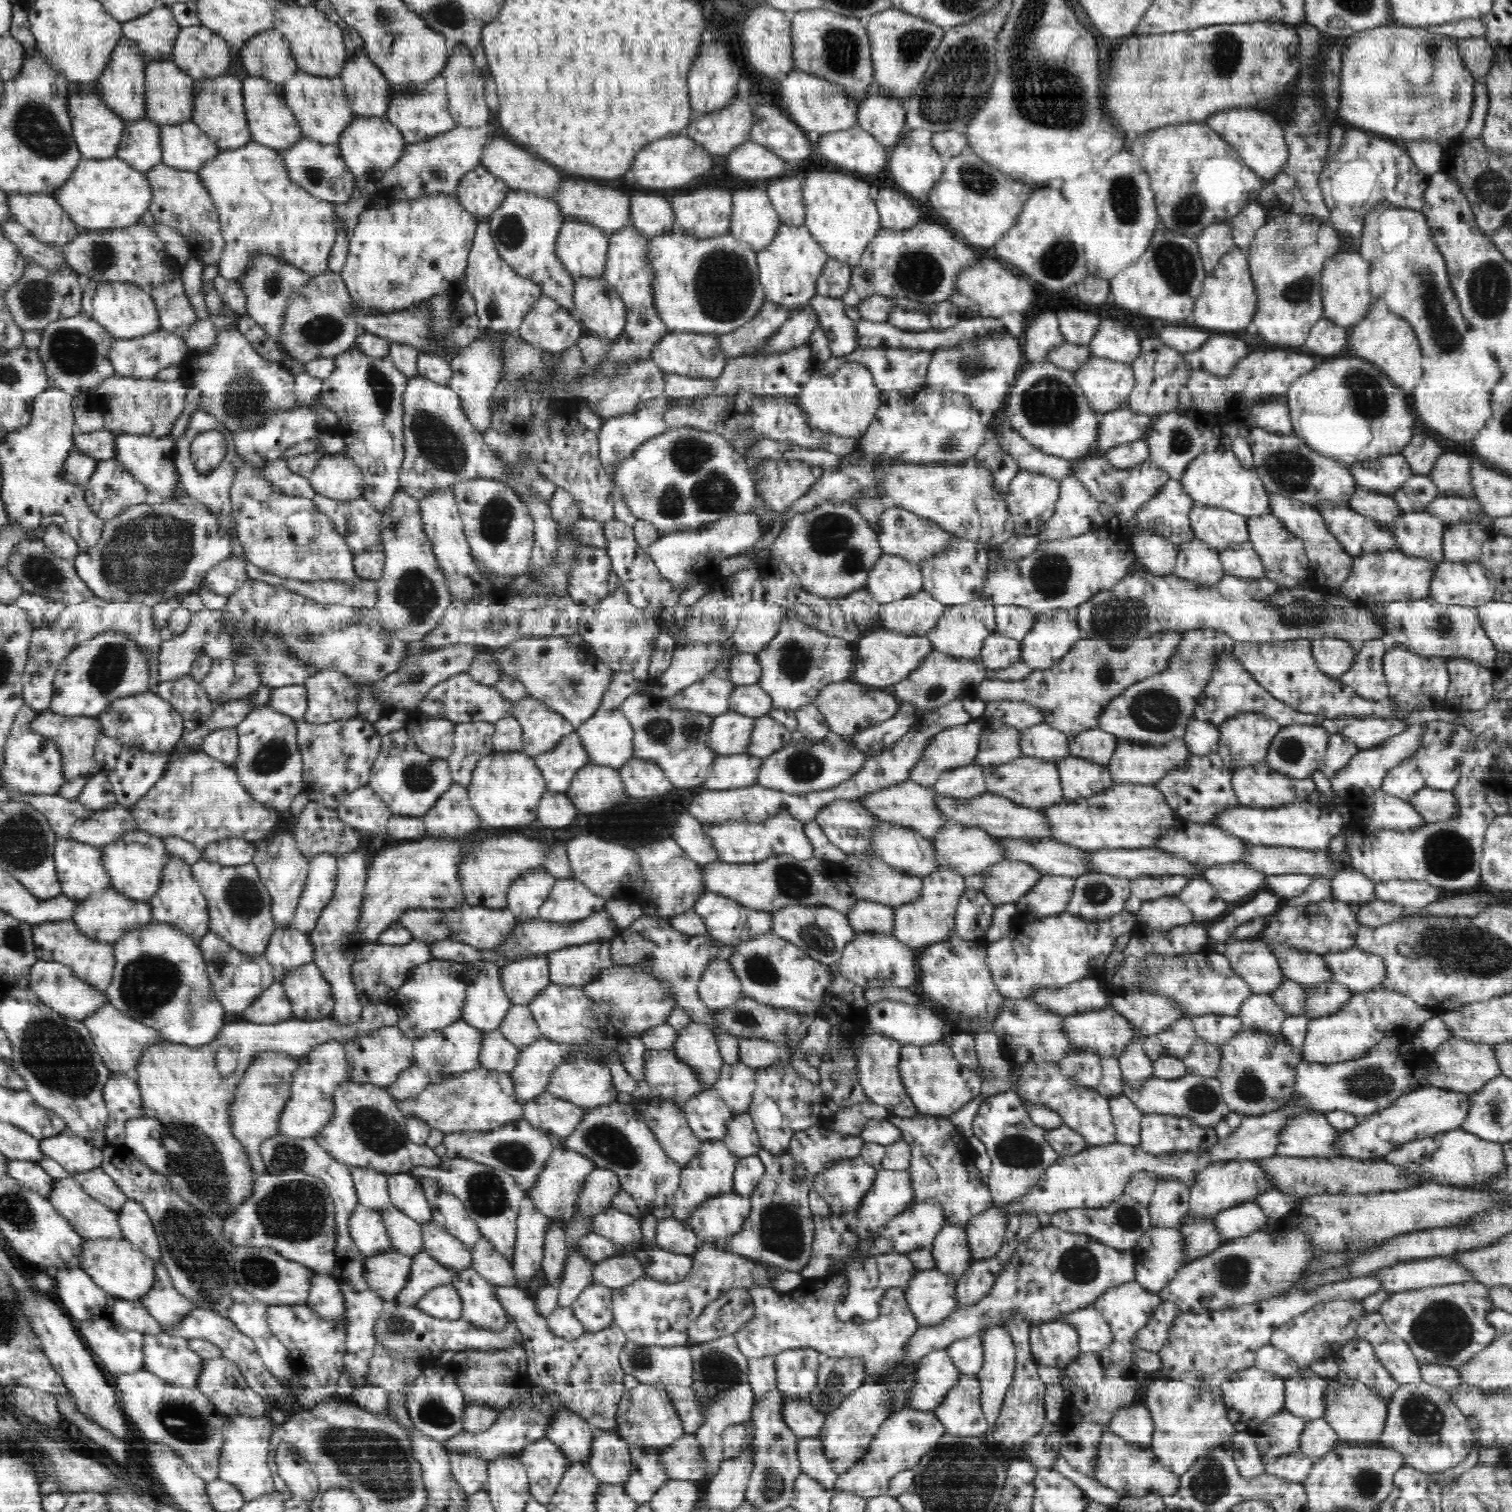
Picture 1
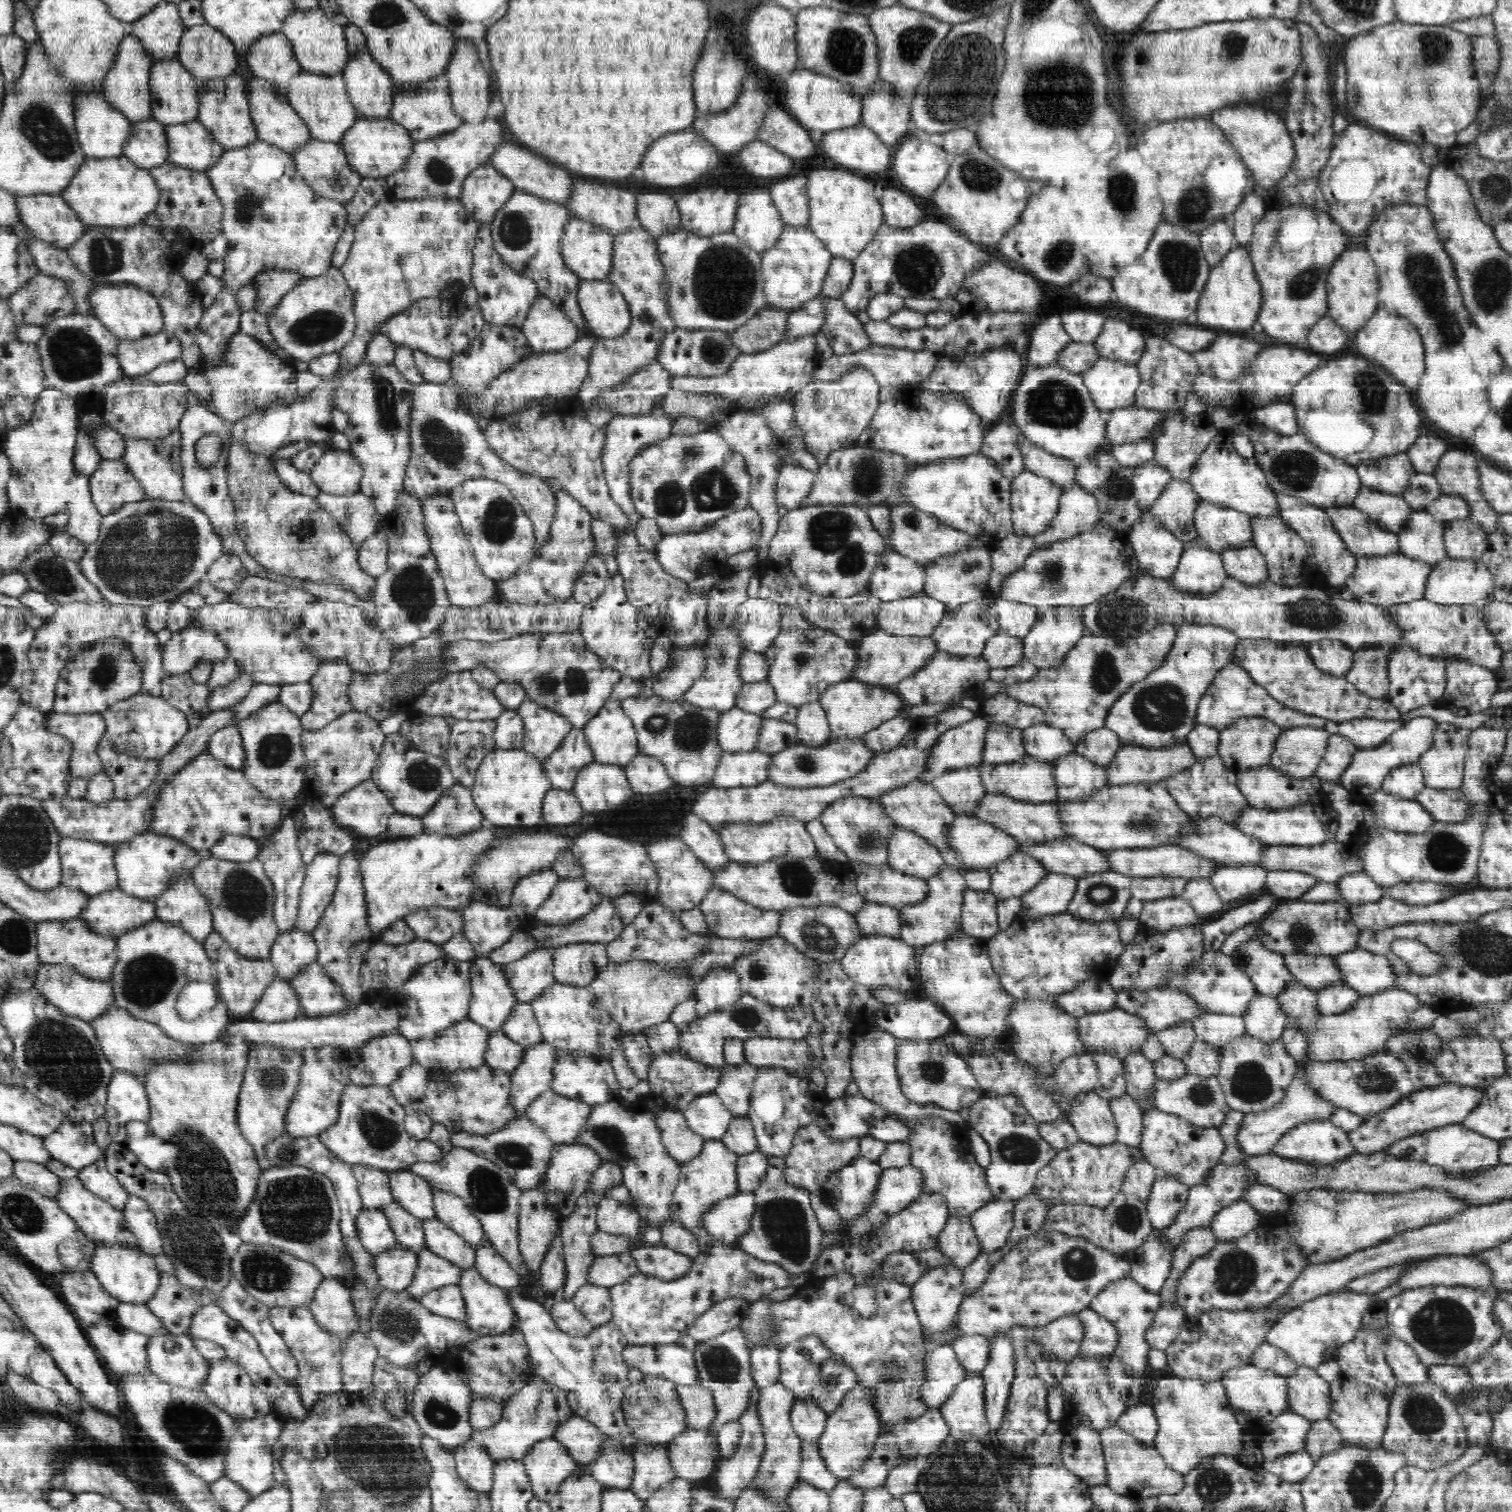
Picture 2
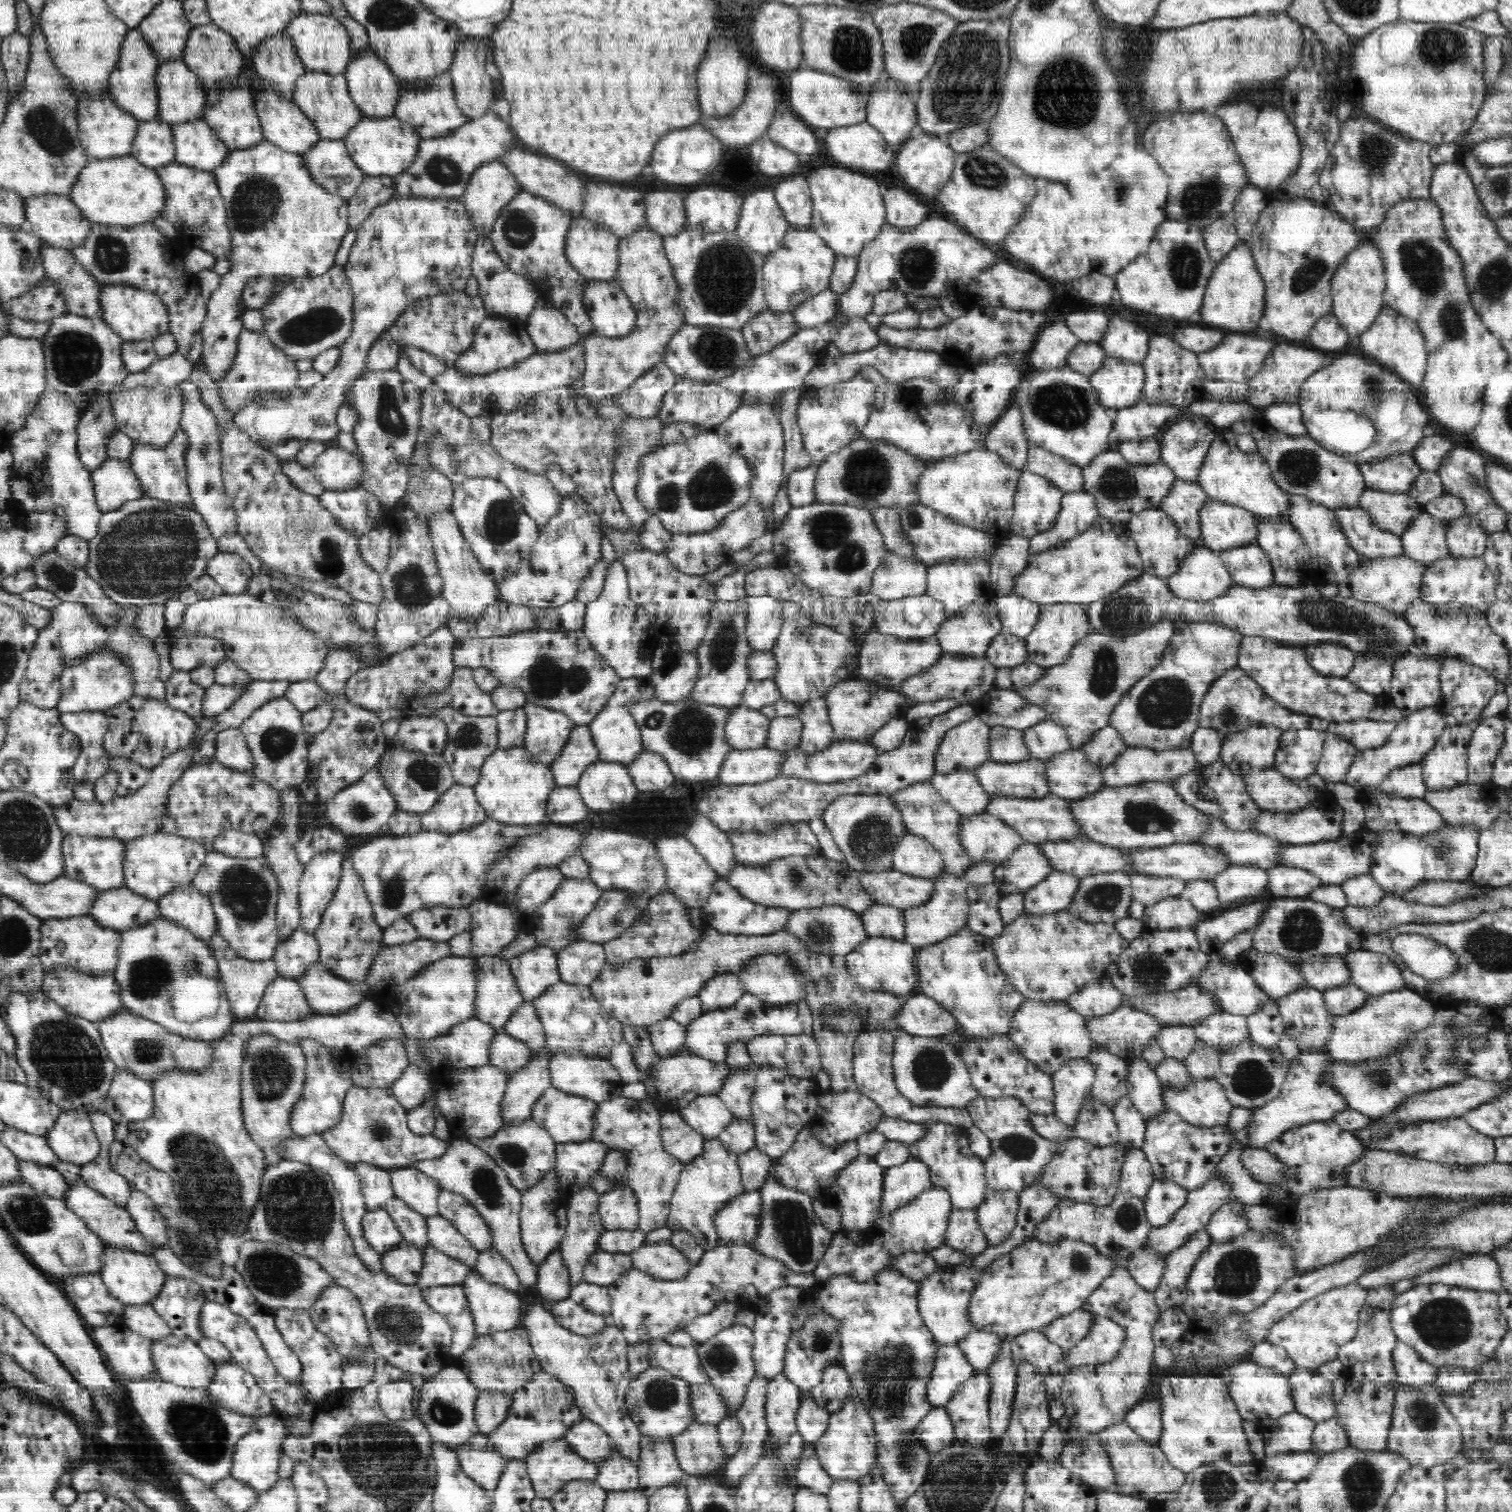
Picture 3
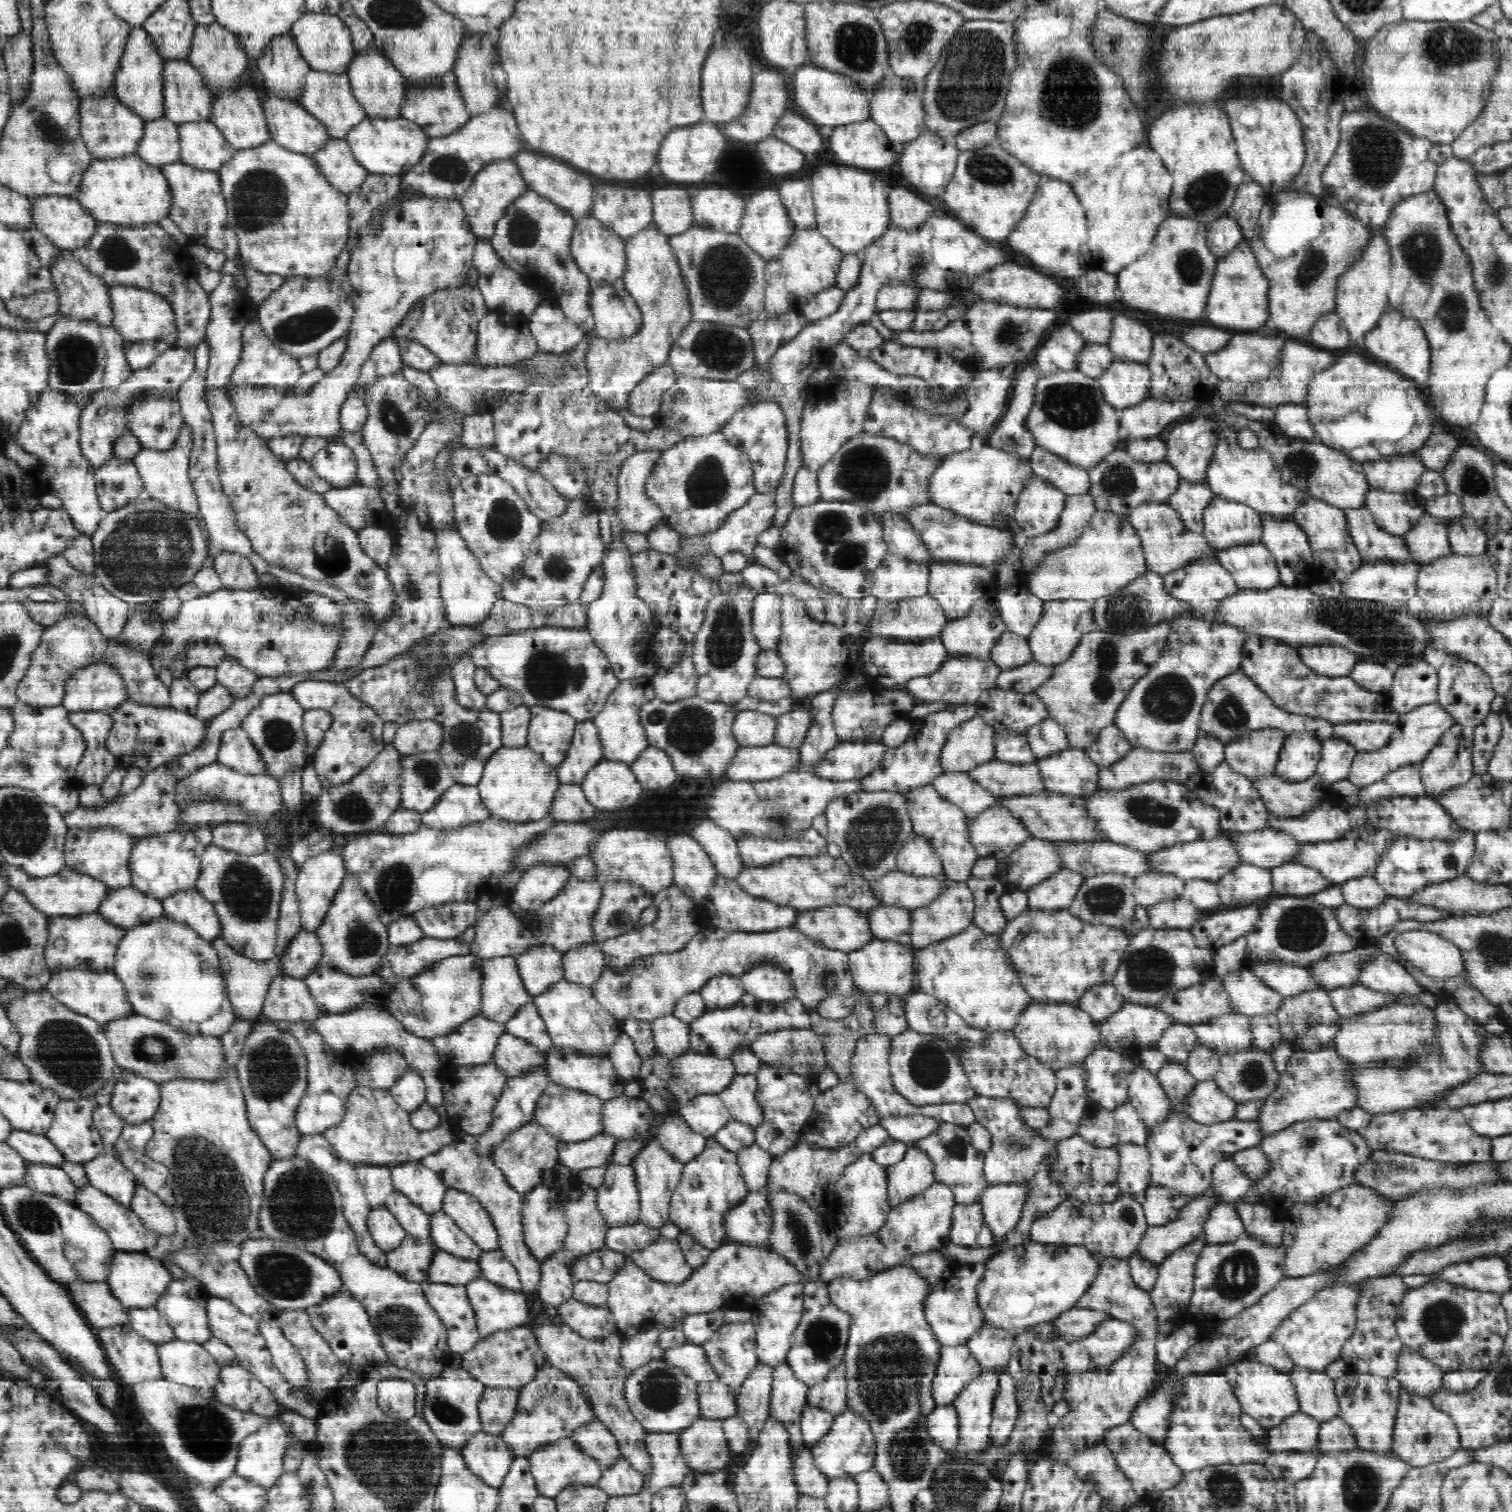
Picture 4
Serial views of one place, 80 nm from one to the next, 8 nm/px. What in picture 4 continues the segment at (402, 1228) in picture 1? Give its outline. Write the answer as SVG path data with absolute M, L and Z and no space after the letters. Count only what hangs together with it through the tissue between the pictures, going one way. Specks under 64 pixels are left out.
M392 1192L384 1206L398 1219L407 1236L416 1240L431 1236L431 1214L424 1212L401 1192Z

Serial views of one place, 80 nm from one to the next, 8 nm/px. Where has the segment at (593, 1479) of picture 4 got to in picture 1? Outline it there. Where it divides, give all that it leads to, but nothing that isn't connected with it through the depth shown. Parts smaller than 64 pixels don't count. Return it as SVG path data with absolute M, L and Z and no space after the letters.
M546 1438L535 1440L519 1454L529 1478L529 1491L540 1504L547 1505L562 1475L571 1463L557 1444Z

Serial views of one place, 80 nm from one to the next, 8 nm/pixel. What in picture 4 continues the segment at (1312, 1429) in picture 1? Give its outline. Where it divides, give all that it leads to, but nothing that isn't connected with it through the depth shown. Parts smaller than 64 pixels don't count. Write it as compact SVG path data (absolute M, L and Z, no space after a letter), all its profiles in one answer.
M1339 1416L1321 1421L1316 1448L1321 1454L1358 1449L1353 1428Z

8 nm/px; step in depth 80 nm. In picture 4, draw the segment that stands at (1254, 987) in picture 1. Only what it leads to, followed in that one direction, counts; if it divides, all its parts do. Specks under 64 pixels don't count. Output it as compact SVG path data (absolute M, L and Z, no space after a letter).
M1253 961L1250 968L1266 986L1273 988L1284 999L1321 988L1307 967L1280 961Z

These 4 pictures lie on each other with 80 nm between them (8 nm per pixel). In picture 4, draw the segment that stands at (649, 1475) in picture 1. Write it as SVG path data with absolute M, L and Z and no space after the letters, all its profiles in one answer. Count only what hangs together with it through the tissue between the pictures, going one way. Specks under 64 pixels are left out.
M650 1432L645 1438L646 1450L652 1459L651 1469L644 1474L643 1488L654 1495L668 1487L680 1487L684 1477L691 1471L682 1456L678 1432Z

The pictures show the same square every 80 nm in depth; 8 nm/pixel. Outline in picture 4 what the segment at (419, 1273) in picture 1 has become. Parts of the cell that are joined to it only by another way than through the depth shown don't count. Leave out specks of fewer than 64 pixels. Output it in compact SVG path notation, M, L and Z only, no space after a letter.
M436 1247L425 1282L466 1286L482 1276L478 1262L464 1260Z

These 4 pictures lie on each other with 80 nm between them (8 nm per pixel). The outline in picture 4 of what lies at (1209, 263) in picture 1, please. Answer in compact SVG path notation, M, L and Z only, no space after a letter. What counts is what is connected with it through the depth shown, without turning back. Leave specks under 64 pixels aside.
M1233 214L1217 218L1207 225L1207 244L1218 259L1235 249L1240 241L1246 240Z

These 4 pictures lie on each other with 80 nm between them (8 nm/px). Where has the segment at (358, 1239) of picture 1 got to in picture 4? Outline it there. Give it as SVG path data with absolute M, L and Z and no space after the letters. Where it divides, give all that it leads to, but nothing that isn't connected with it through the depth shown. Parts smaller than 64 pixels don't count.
M385 1207L372 1209L367 1216L372 1241L384 1252L399 1248L407 1234L398 1219Z

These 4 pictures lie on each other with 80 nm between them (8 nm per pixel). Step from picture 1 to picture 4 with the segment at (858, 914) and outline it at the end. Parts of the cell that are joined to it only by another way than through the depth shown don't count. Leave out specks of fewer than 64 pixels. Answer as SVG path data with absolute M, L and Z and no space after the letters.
M880 905L866 912L874 938L910 945L910 911L893 905Z

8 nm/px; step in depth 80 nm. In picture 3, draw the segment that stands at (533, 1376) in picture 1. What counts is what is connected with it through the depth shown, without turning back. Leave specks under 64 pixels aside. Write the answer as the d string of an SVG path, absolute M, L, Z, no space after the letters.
M540 1304L526 1306L520 1324L528 1333L541 1370L570 1387L575 1405L583 1418L599 1424L611 1436L616 1452L626 1455L637 1466L642 1434L632 1422L625 1403L626 1393L633 1379L629 1374L629 1342L622 1331L610 1323L598 1334L582 1336L556 1323L548 1307Z

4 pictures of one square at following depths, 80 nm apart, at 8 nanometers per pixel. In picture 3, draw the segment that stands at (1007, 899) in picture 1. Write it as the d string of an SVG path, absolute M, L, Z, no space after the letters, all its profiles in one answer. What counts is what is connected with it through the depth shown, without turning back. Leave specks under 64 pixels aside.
M1022 844L1006 860L996 864L993 882L1003 896L1016 892L1025 893L1054 871L1041 848L1041 844Z

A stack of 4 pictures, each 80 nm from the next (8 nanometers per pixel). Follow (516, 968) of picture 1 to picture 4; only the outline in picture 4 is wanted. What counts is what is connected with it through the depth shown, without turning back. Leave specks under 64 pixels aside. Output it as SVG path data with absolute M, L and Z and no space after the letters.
M550 945L530 947L516 958L518 972L530 996L546 992L563 979L563 952Z

